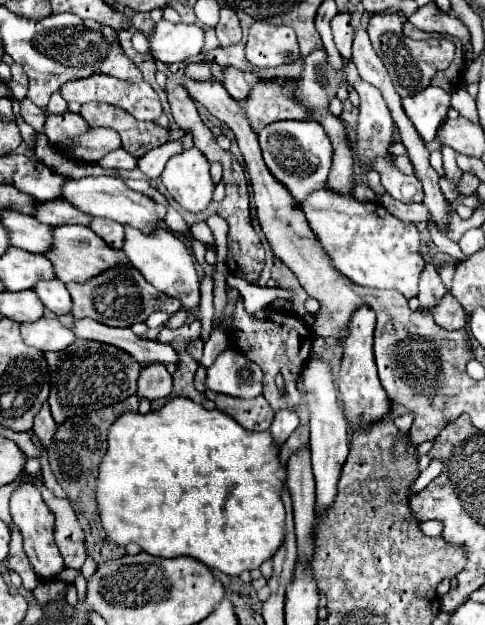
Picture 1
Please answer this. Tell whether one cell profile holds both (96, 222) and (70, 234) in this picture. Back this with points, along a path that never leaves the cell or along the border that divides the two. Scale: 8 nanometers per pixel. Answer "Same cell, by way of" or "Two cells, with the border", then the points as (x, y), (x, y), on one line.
Two cells, with the border (88, 226), (92, 229), (92, 232), (99, 234), (99, 237), (109, 247), (121, 250)

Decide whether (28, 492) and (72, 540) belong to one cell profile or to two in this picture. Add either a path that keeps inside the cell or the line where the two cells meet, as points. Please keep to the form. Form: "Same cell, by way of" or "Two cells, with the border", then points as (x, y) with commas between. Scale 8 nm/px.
Two cells, with the border (28, 473), (27, 479), (30, 479), (39, 487), (43, 501), (48, 504), (53, 515), (56, 515), (54, 536), (56, 536), (57, 547), (63, 558)

